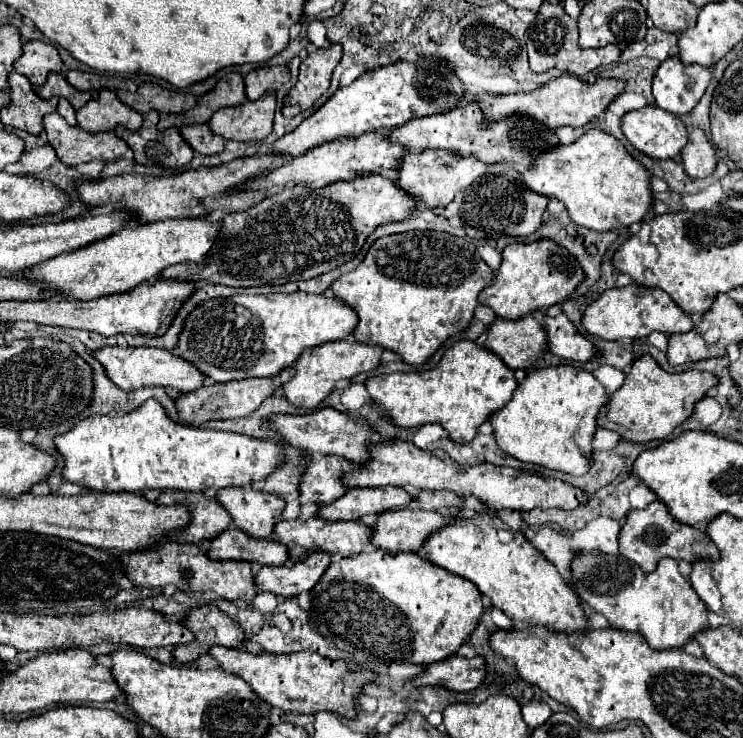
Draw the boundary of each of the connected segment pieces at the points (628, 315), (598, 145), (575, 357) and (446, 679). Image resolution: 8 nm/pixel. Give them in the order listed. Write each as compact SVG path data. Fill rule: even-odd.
M627 285L619 289L607 289L597 301L593 301L585 315L583 315L585 329L601 339L619 341L619 339L641 339L653 331L659 333L687 333L693 329L693 319L675 305L671 297L663 289L649 289L649 287Z
M589 129L573 145L559 145L559 149L539 155L533 169L523 173L523 179L535 193L563 201L571 219L593 231L641 223L653 207L651 173L613 135L601 129Z
M563 313L557 317L545 317L545 331L549 339L549 351L561 359L587 363L597 353L595 345L583 337Z
M453 655L445 661L431 663L425 671L413 681L413 687L439 685L449 691L473 691L485 681L485 659L483 657L459 657Z

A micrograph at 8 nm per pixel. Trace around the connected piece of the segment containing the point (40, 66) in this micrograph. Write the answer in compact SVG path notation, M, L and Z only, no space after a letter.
M27 41L23 45L23 55L15 61L15 71L25 75L33 87L41 87L51 71L59 73L63 61L57 49L43 41Z

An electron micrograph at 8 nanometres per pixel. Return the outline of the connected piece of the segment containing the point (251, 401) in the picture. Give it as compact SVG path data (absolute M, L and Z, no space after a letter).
M287 367L283 373L267 379L241 379L231 383L215 383L215 385L203 385L197 391L185 393L177 397L177 409L181 423L187 425L201 425L205 421L213 419L237 419L251 415L267 397L271 397L281 385L285 385L295 375L295 367Z

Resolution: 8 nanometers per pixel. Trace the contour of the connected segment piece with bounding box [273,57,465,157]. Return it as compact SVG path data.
M421 57L421 61L401 59L387 67L377 67L357 77L351 85L339 87L311 117L307 117L295 131L283 135L273 143L275 153L289 157L303 155L335 137L359 137L367 131L391 131L411 119L429 117L455 109L465 95L465 85L453 73L443 57Z

